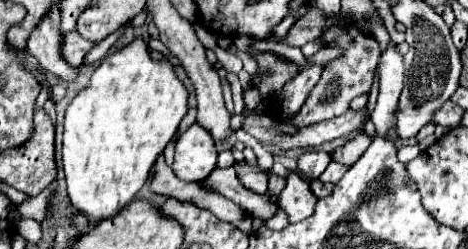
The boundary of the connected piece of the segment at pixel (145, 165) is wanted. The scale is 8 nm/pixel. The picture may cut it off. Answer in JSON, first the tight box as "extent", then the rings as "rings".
{"extent":[62,39,188,221],"rings":[[[136,39],[126,49],[104,57],[100,67],[94,71],[88,87],[82,89],[66,109],[62,161],[68,183],[68,197],[72,205],[88,219],[96,221],[112,219],[124,207],[128,207],[134,195],[148,181],[158,155],[174,137],[186,111],[188,91],[174,75],[170,63],[154,63],[150,59],[148,47],[142,39]]]}

